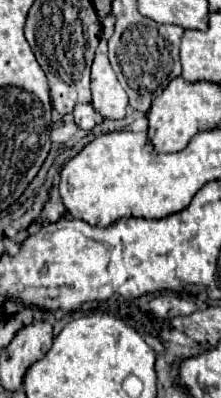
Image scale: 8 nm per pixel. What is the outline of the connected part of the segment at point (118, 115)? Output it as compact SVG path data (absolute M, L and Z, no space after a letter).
M101 39L91 65L91 93L93 107L105 119L123 119L127 113L127 93L121 87L115 71L107 59L107 41Z

